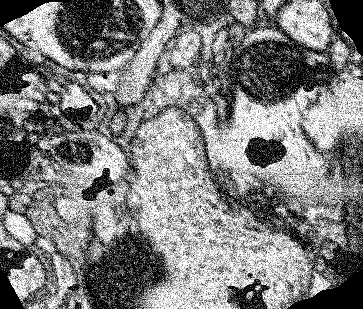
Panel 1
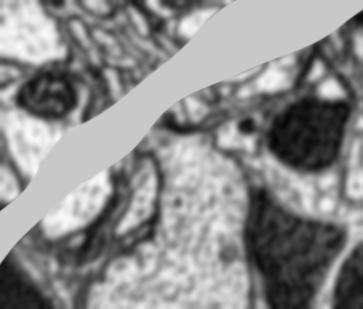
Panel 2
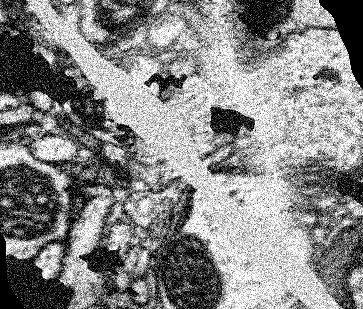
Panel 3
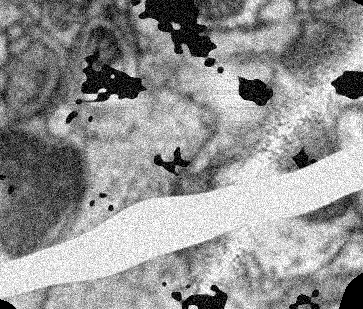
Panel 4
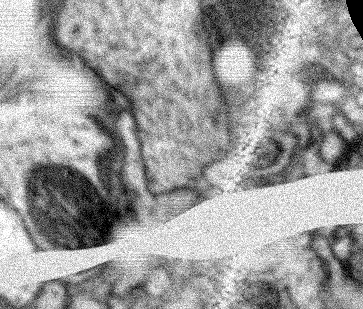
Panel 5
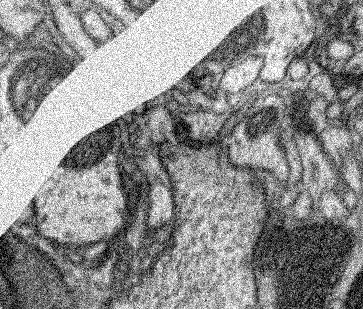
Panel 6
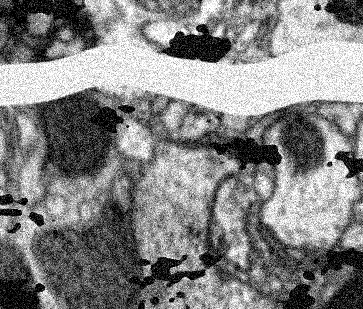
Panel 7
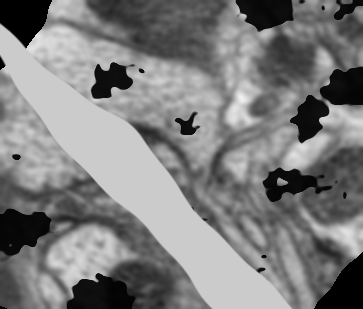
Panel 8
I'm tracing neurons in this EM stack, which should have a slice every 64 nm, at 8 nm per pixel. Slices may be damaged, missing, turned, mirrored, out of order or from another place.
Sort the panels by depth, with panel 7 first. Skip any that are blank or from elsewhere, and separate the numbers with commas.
7, 2, 8, 6, 5, 3, 4, 1

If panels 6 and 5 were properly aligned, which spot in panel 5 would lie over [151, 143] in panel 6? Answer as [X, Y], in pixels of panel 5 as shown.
[137, 195]

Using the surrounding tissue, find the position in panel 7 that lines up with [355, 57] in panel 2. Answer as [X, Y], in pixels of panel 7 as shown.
[23, 25]

